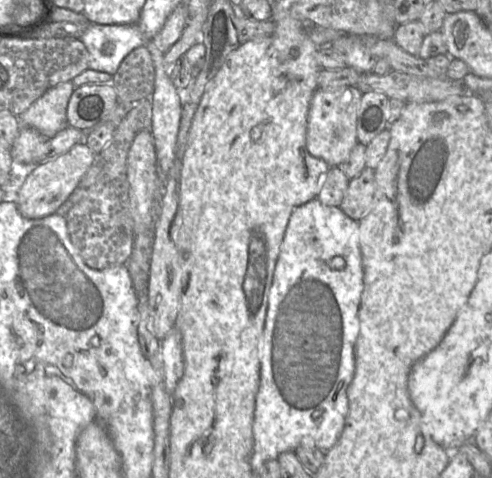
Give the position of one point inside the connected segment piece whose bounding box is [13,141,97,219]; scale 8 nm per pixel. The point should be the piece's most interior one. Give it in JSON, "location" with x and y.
{"location":[46,187]}

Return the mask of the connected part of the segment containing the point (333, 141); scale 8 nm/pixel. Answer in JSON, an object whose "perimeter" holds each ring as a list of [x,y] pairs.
{"perimeter":[[[342,86],[333,90],[317,90],[311,100],[308,113],[306,146],[308,152],[337,167],[350,155],[357,139],[357,114],[363,95],[355,86]]]}

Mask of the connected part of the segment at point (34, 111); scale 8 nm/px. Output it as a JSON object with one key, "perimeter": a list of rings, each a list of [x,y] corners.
{"perimeter":[[[72,81],[49,88],[18,117],[22,127],[30,127],[52,138],[68,126],[67,105],[75,89]]]}

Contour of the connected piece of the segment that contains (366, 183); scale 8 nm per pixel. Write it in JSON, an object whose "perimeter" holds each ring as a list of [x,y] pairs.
{"perimeter":[[[366,167],[349,181],[345,197],[339,207],[351,219],[360,221],[372,205],[374,192],[374,169]]]}

